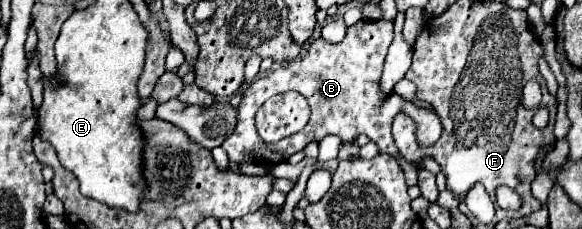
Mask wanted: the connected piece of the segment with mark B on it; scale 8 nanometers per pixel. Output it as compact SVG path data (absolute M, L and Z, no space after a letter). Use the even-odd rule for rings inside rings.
M359 20L357 24L353 24L351 28L347 28L347 36L343 42L339 44L331 44L323 38L317 38L311 46L309 46L309 52L305 54L303 60L293 60L289 62L287 66L279 66L275 68L273 72L267 72L265 76L257 78L255 82L249 84L249 88L245 90L243 94L243 102L239 104L239 116L237 116L237 128L235 132L221 144L221 148L227 152L229 160L231 162L253 162L253 164L279 164L279 162L285 162L291 154L295 152L301 152L305 148L307 142L311 140L321 140L323 136L327 134L337 134L341 140L355 140L359 134L365 134L369 136L377 146L379 146L379 152L385 152L385 154L391 154L397 158L397 162L401 164L403 172L405 172L405 180L407 180L407 186L413 186L417 184L417 168L407 162L395 142L393 142L393 136L391 136L391 122L393 122L393 116L397 112L401 112L409 116L416 124L417 131L416 137L421 146L431 146L439 140L441 136L441 120L437 116L437 112L428 111L422 108L417 107L410 101L406 101L401 96L395 96L395 94L381 94L379 92L379 78L381 78L381 70L383 70L383 60L385 60L385 54L387 54L387 48L393 40L393 22L387 22L387 20L377 20L377 22L369 22L369 20ZM289 90L297 90L299 94L303 94L311 106L311 118L307 122L307 126L295 134L295 136L289 136L289 138L283 138L281 142L263 142L261 138L251 138L253 134L257 136L257 130L255 130L255 114L257 110L263 106L265 100L269 100L271 96L275 96L277 92L289 92Z

